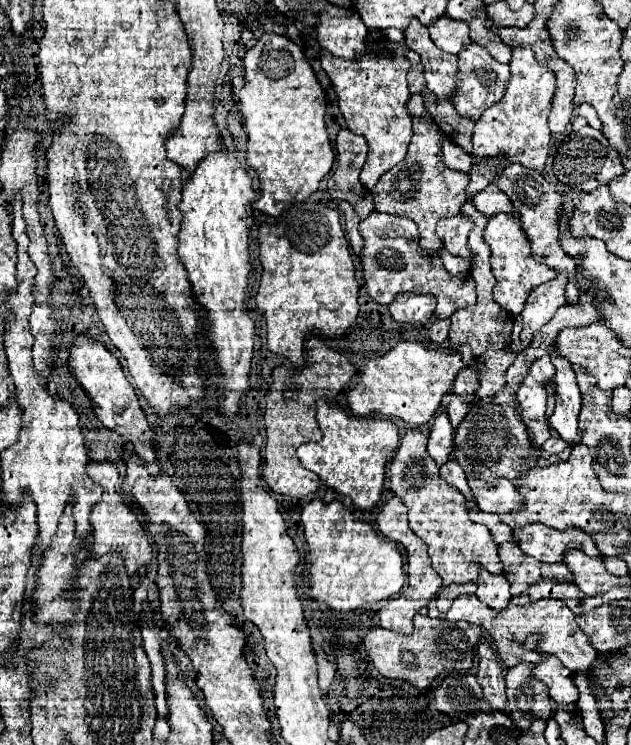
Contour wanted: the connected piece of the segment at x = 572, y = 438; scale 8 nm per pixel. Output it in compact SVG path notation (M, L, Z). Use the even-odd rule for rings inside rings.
M554 347L548 349L552 363L556 365L556 409L548 421L550 427L556 429L556 433L570 445L580 443L580 433L578 433L578 413L582 407L582 395L576 383L576 375L570 369L568 359L560 357Z

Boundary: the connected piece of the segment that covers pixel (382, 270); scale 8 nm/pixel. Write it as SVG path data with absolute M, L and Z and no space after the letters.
M376 210L372 213L375 214L371 214L359 224L359 231L364 240L364 251L360 259L368 295L376 303L388 305L402 291L430 293L434 297L440 297L440 319L452 317L452 313L462 307L476 305L476 287L472 275L450 275L444 269L438 251L422 249L418 245L418 225L414 221Z

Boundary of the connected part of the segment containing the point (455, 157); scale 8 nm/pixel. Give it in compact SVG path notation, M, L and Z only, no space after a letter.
M444 137L444 141L442 141L442 149L444 149L444 165L446 167L468 173L468 165L472 165L472 155L468 155L456 143L448 141L448 137Z

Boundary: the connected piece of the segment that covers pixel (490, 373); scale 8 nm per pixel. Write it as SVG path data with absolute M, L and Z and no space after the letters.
M488 349L482 357L476 359L476 365L480 369L480 389L476 391L476 397L494 397L504 385L506 385L506 369L516 359L514 351L494 351Z

